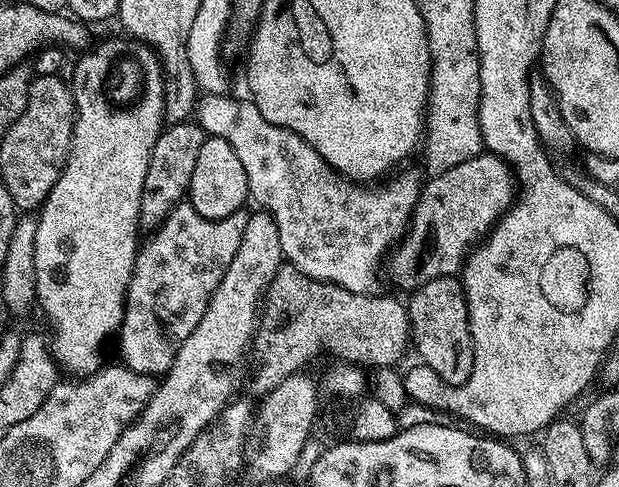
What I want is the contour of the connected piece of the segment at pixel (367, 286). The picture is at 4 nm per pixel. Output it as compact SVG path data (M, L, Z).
M203 94L197 100L195 120L203 127L205 134L226 139L237 152L245 168L249 198L274 219L283 255L289 266L302 271L308 278L330 282L354 294L377 294L378 269L380 267L381 270L389 251L404 236L420 197L421 180L410 173L402 173L396 180L389 180L388 187L371 187L341 178L300 136L288 128L266 122L257 105L250 99L242 101L231 97L225 94Z

